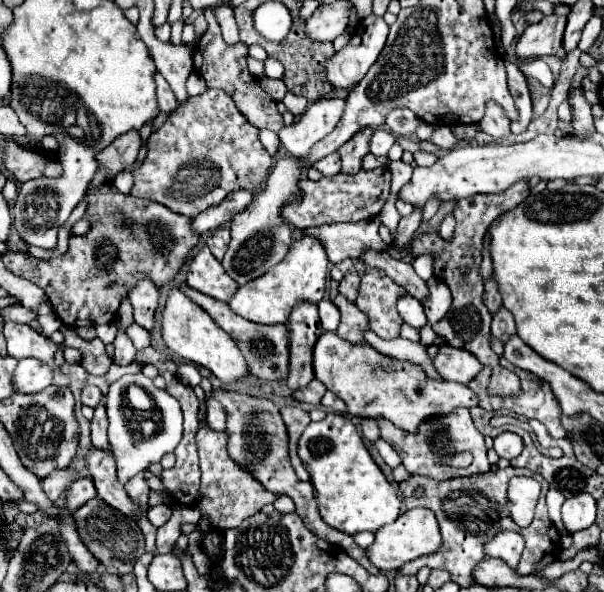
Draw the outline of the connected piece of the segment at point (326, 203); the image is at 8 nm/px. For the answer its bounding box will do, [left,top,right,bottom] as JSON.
[283,167,391,229]

